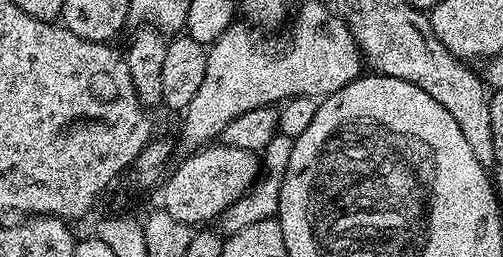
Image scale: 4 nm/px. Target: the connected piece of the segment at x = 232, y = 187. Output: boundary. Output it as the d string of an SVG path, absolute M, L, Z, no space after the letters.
M212 143L187 155L175 170L170 170L161 185L162 212L170 215L172 221L180 221L184 227L199 227L214 222L220 213L244 197L260 176L261 161L256 154L241 151L241 147Z

